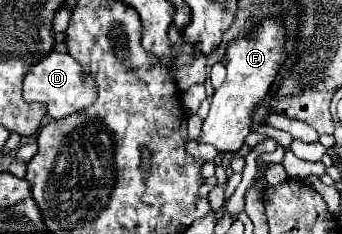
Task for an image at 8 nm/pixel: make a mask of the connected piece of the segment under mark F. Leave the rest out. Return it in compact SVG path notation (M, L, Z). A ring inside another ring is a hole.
M265 20L253 36L237 38L229 42L225 54L227 78L211 96L209 116L203 120L201 134L197 138L199 144L211 144L221 154L237 152L243 146L247 132L251 130L251 112L265 98L269 86L273 84L279 64L285 60L285 44L283 44L283 28L273 28L273 20Z

